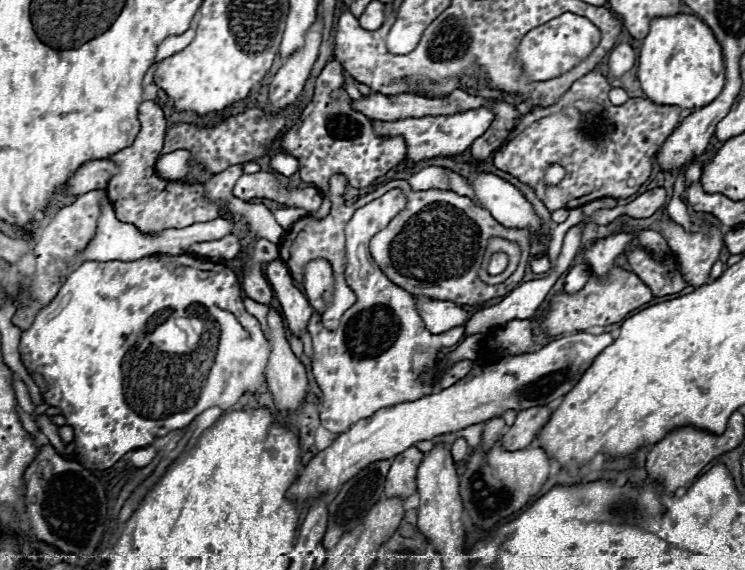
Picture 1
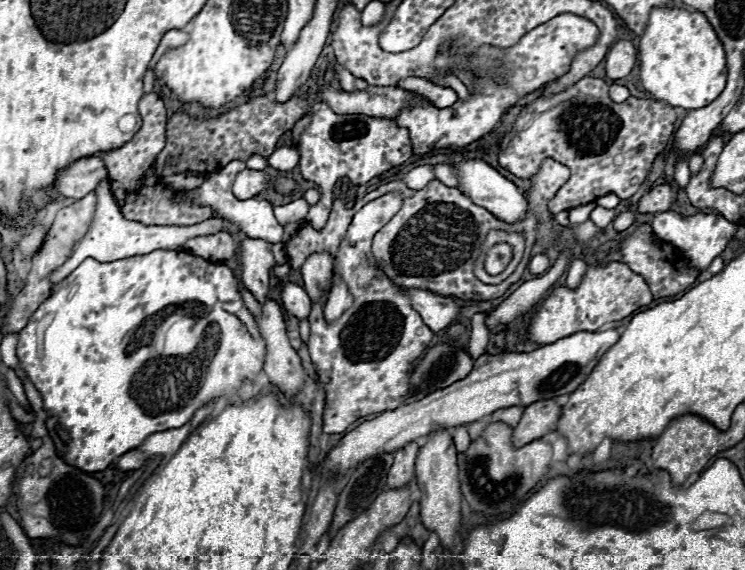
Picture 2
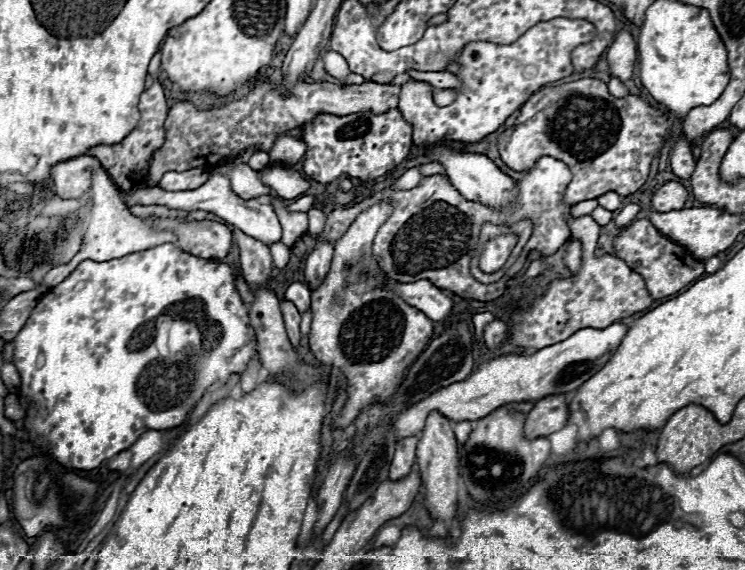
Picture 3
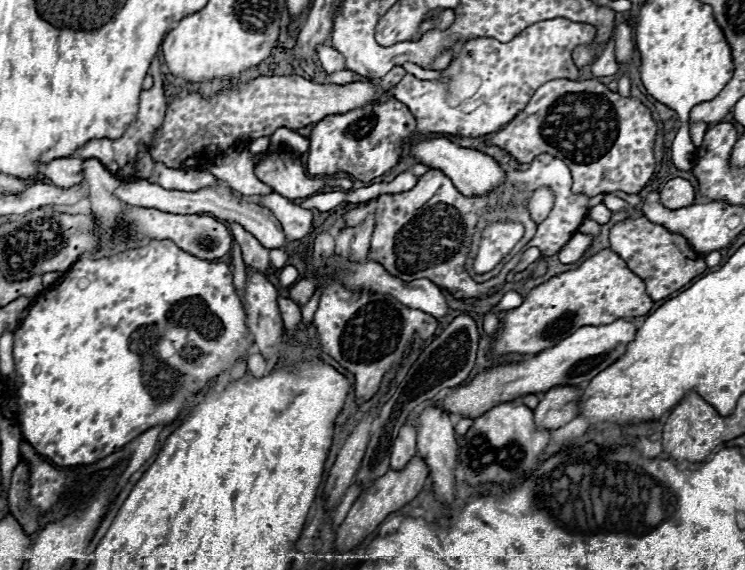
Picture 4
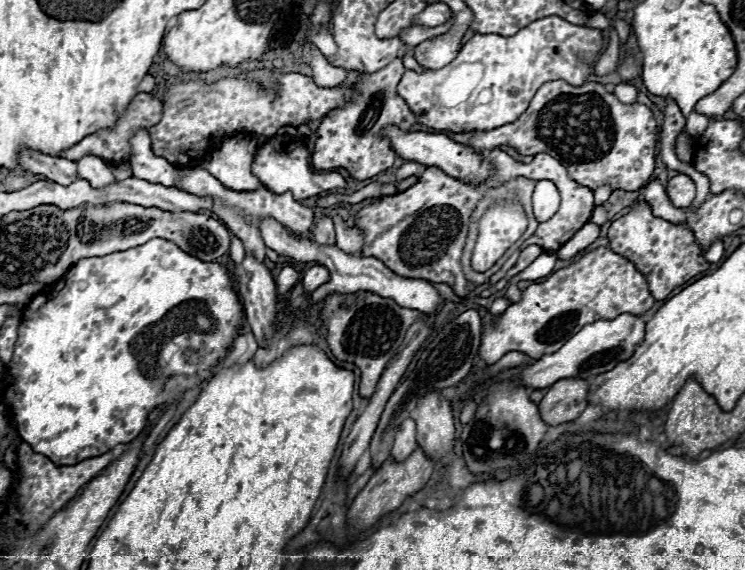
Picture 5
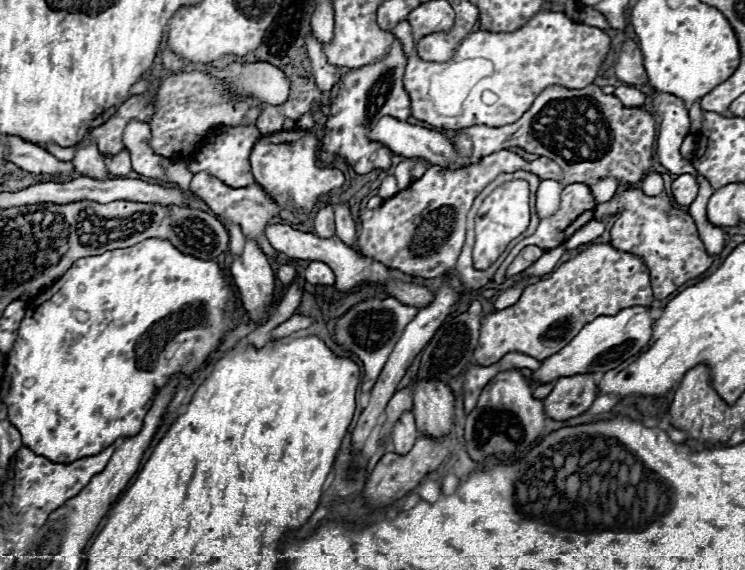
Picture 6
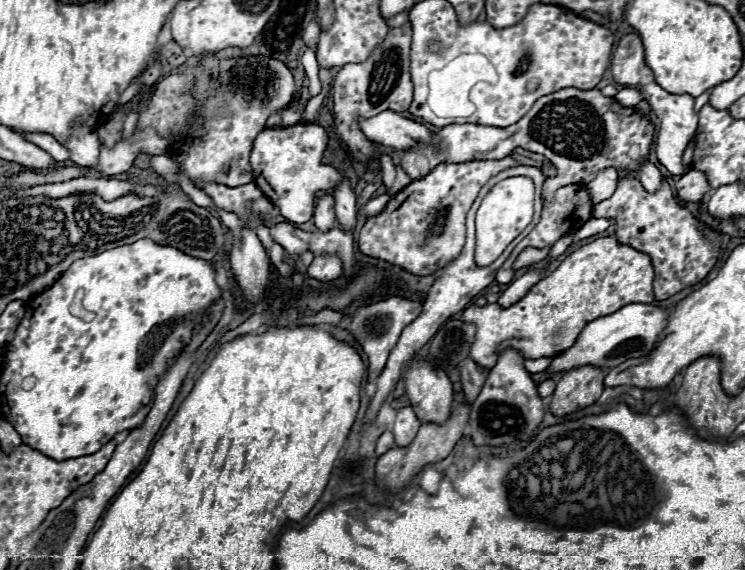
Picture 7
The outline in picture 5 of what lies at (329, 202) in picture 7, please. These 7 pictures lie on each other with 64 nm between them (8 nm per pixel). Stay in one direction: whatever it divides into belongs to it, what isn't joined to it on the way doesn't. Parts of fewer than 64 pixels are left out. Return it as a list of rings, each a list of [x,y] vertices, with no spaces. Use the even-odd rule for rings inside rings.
[[[320,216],[320,220],[316,222],[314,240],[318,240],[318,244],[334,244],[334,222],[330,220],[330,216]]]

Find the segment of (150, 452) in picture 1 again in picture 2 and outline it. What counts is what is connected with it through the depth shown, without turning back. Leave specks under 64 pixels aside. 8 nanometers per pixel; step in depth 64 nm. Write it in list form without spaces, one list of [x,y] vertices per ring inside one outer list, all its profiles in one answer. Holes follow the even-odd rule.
[[[130,450],[126,454],[122,454],[118,460],[116,460],[116,468],[120,470],[136,470],[144,464],[146,458],[142,458],[142,454],[138,450]]]

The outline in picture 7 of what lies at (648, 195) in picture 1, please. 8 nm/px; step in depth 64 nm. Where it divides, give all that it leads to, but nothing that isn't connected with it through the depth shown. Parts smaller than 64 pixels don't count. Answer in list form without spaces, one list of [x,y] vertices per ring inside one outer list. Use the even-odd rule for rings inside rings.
[[[690,168],[686,174],[682,174],[682,178],[674,184],[674,190],[678,194],[678,198],[682,198],[684,202],[700,202],[712,188],[708,184],[706,172]]]

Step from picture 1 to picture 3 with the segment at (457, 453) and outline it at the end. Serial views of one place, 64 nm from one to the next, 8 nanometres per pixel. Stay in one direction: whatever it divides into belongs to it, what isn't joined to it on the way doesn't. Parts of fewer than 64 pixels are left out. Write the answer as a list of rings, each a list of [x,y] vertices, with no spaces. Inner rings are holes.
[[[470,420],[456,422],[456,424],[454,424],[454,434],[456,434],[458,444],[464,444],[464,442],[466,442],[466,436],[470,434],[470,430],[472,430],[472,422],[470,422]]]

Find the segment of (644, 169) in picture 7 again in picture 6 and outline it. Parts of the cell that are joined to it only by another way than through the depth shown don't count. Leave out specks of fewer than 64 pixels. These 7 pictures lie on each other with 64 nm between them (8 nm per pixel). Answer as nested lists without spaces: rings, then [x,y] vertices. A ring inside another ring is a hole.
[[[646,172],[640,182],[640,188],[646,192],[646,196],[658,196],[664,190],[662,176],[658,172]]]

